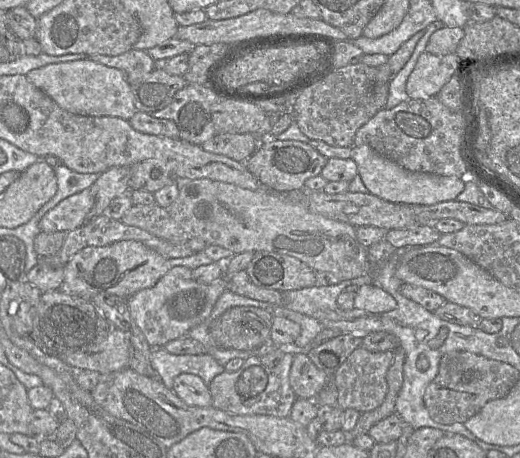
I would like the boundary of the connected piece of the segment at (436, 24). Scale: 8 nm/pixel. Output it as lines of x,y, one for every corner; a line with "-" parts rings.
436,20
425,29
424,35
418,41
409,60
406,62
404,67
391,78
389,82
388,98
384,108
391,109
397,106
399,103
409,99
409,96
406,93
407,79
413,71
419,56
423,52
426,52
426,46
432,33
440,28
443,28
444,26
445,25
443,22

